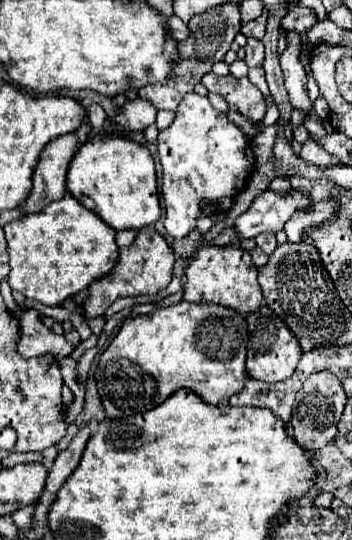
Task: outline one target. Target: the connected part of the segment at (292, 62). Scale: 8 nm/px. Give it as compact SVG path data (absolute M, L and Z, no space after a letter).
M293 31L287 33L287 39L289 39L289 45L281 53L281 69L283 69L283 75L285 75L285 89L289 93L289 101L291 101L293 109L299 109L305 117L309 117L309 113L313 109L313 103L307 95L305 71L303 71L299 59L297 59L301 39Z

